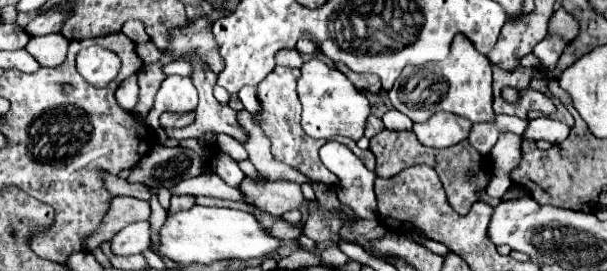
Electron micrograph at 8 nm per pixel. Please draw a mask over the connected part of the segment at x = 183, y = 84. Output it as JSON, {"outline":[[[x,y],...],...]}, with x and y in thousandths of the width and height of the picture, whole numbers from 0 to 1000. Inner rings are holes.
{"outline":[[[278,277],[259,358],[255,358],[255,387],[245,410],[239,454],[252,476],[264,469],[262,432],[272,410],[285,410],[285,417],[311,417],[325,395],[325,328],[318,314],[318,299],[311,284],[298,284],[298,277]]]}

